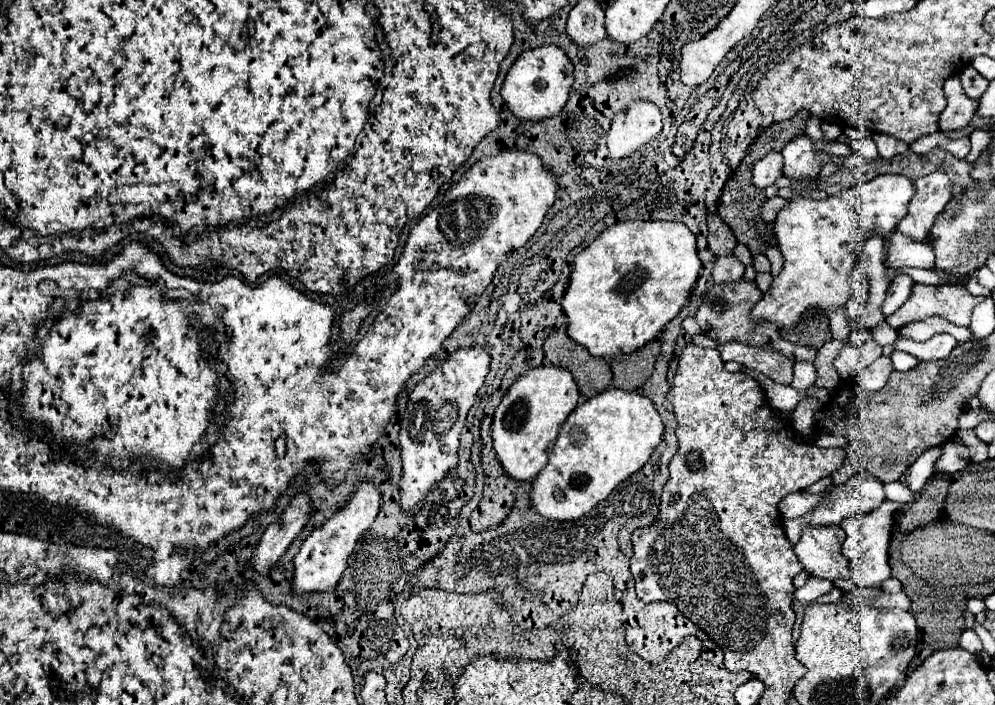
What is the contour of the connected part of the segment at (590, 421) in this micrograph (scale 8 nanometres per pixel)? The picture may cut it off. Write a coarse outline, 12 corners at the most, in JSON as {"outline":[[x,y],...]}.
{"outline":[[608,388],[566,418],[532,508],[584,516],[644,468],[664,424]]}

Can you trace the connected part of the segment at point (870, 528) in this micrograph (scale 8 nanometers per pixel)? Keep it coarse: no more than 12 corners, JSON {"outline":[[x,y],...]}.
{"outline":[[902,504],[848,516],[842,554],[854,584],[890,578],[888,542]]}

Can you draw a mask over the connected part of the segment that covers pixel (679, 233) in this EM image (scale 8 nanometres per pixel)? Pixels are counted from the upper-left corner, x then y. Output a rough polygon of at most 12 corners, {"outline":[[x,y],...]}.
{"outline":[[626,220],[574,260],[568,334],[592,356],[660,336],[702,262],[682,222]]}

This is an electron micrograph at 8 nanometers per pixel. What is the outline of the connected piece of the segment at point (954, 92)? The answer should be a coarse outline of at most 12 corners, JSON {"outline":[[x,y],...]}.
{"outline":[[958,76],[944,82],[948,106],[940,130],[966,128],[978,102],[964,94]]}

